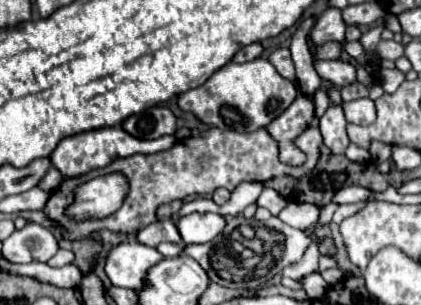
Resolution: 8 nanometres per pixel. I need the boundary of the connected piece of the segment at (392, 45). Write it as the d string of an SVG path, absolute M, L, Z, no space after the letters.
M381 39L379 45L377 45L377 53L383 57L383 59L399 59L403 55L403 45L401 43L395 43L395 41L385 41Z

